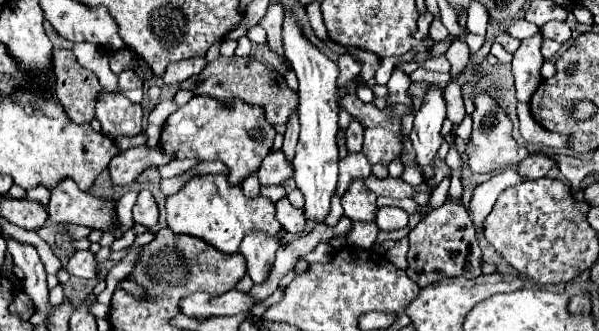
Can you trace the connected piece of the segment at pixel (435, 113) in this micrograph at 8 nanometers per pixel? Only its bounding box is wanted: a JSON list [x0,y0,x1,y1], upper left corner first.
[411,87,445,183]

